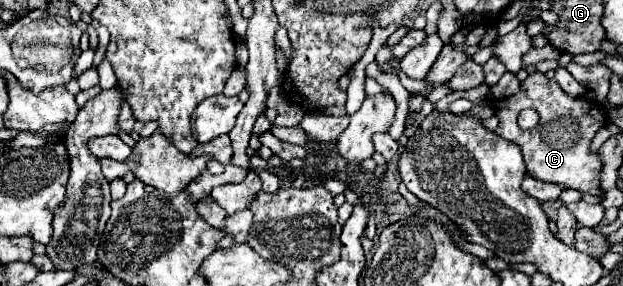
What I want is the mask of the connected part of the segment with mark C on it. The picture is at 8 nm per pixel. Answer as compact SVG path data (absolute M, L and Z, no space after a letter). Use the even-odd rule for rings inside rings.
M531 72L527 80L521 82L517 94L495 100L493 108L495 116L499 118L495 134L521 148L529 176L543 182L561 184L565 188L573 188L585 194L599 194L601 164L599 156L589 152L589 146L595 132L605 124L607 118L603 108L595 100L571 98L561 90L555 80L547 80L541 72ZM523 108L537 110L539 126L535 130L519 128L517 118Z

